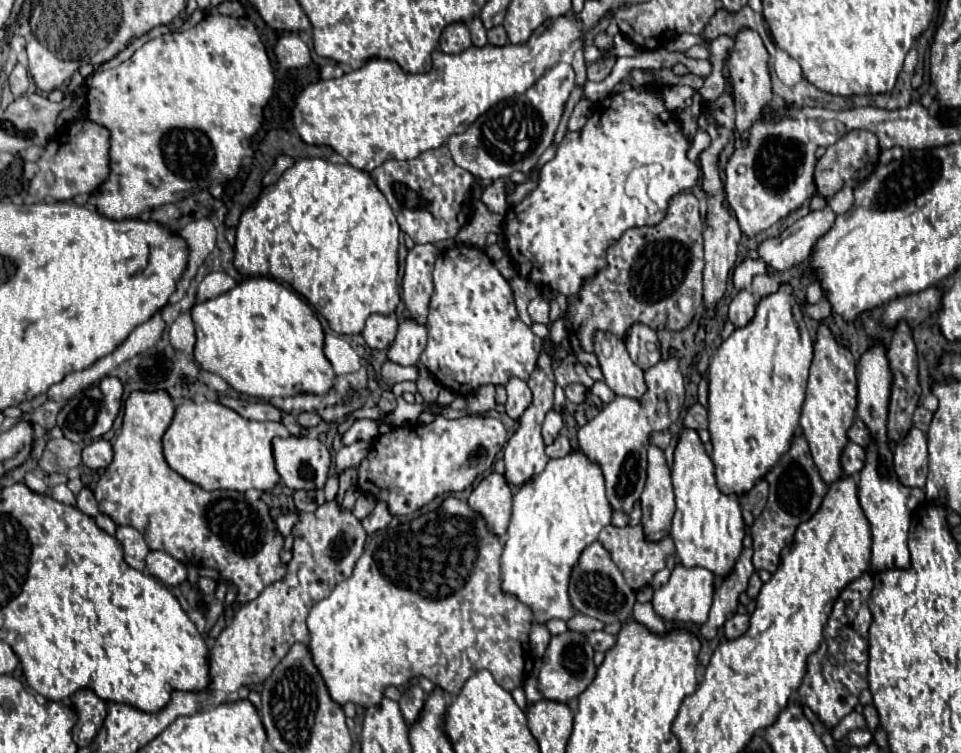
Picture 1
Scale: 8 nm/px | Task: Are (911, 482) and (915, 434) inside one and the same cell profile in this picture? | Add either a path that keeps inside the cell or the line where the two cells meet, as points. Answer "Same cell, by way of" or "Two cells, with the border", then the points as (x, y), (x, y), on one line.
Same cell, by way of (909, 470)

